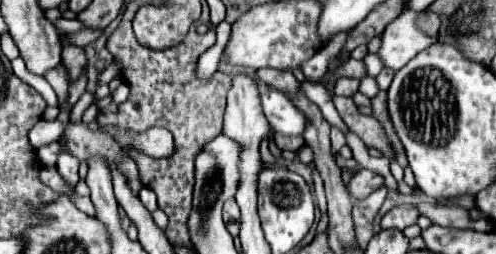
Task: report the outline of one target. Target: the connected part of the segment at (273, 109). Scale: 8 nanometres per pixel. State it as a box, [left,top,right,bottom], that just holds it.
[262,92,306,136]

